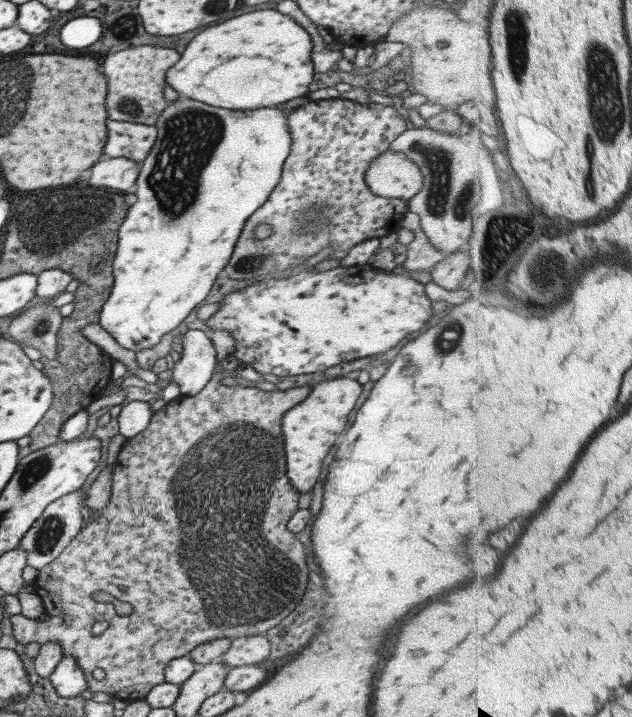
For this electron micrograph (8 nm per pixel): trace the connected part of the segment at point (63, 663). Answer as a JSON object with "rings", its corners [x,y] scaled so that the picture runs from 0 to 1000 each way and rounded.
{"rings":[[[98,915],[98,921],[92,923],[89,934],[79,940],[78,947],[92,971],[101,974],[120,974],[139,960],[133,939],[120,926],[120,918],[114,915]]]}

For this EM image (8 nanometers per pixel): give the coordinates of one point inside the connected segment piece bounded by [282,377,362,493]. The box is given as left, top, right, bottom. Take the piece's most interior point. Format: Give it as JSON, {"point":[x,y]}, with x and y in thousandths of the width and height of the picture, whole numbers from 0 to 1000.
{"point":[491,598]}

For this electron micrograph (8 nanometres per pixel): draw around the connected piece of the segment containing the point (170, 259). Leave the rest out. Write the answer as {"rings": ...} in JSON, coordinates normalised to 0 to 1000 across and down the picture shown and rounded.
{"rings":[[[288,134],[275,142],[266,141],[266,148],[248,165],[245,177],[248,179],[247,199],[234,218],[223,226],[222,243],[210,264],[217,279],[201,291],[199,304],[187,319],[185,353],[177,371],[179,396],[155,445],[155,452],[187,477],[187,481],[212,492],[247,483],[256,474],[256,469],[275,460],[301,438],[301,434],[307,432],[332,410],[339,392],[347,382],[353,382],[354,372],[367,358],[370,342],[383,326],[389,304],[394,305],[421,282],[434,261],[443,254],[449,225],[457,216],[462,194],[459,179],[456,179],[456,162],[453,162],[448,148],[364,156],[358,151],[335,151],[335,148],[316,145],[313,139],[297,139]]]}

